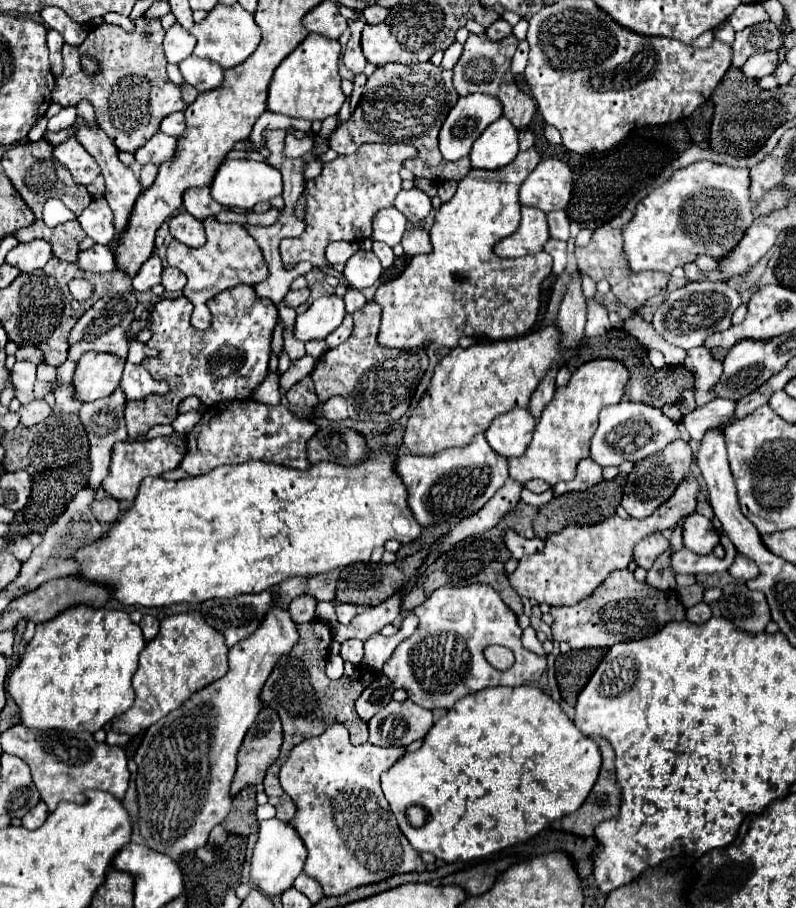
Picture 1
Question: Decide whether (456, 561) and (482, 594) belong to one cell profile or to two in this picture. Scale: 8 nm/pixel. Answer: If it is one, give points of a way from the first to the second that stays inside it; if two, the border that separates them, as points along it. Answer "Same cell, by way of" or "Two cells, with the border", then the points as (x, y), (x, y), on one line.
Two cells, with the border (413, 612), (441, 587), (464, 587), (465, 585), (479, 582), (491, 585), (501, 596), (505, 605), (518, 616)

